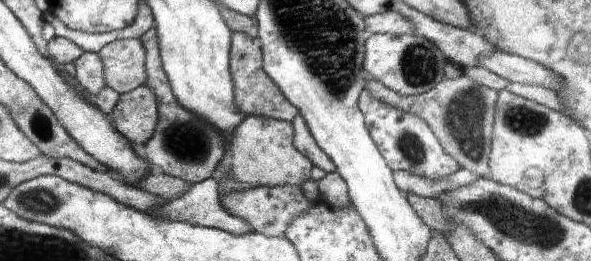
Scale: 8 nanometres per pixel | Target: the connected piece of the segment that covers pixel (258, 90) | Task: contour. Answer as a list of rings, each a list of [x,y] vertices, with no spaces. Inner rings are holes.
[[[232,32],[229,69],[236,108],[245,116],[254,115],[293,123],[293,120],[299,115],[297,108],[287,101],[275,82],[265,73],[263,58],[261,48],[256,40],[244,33]]]

